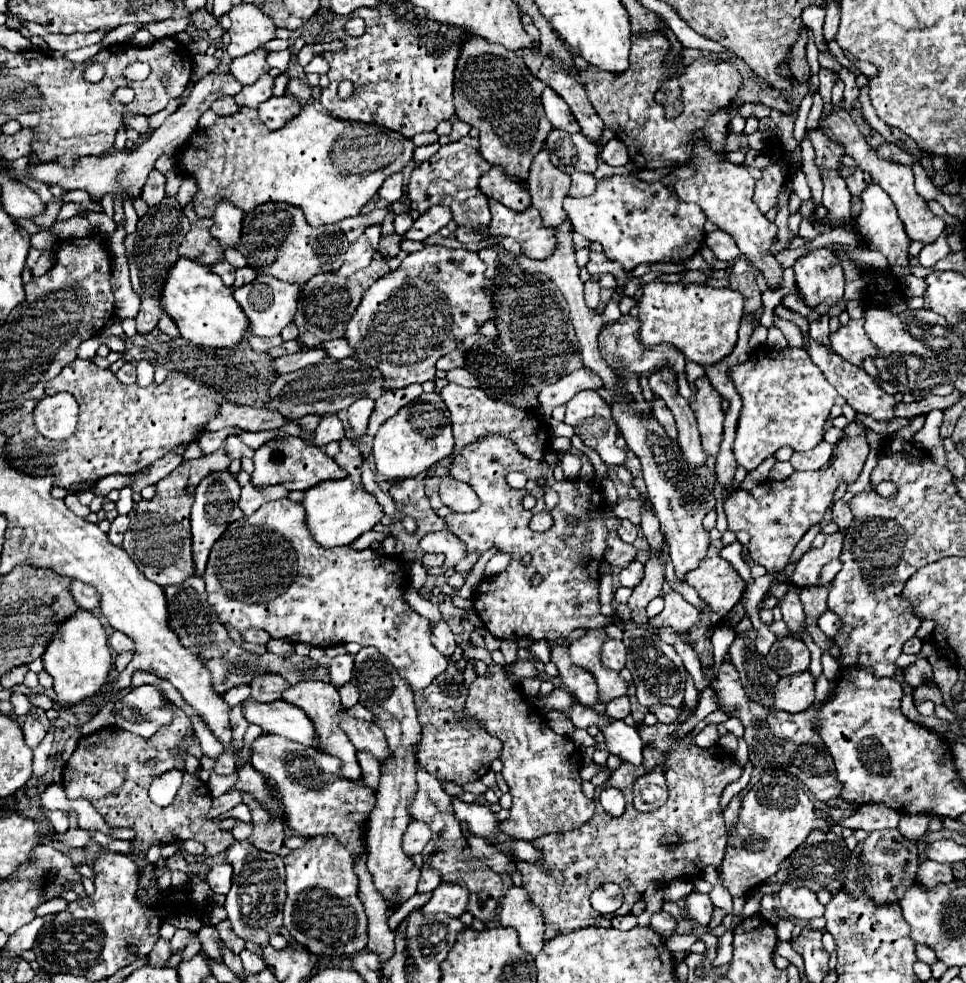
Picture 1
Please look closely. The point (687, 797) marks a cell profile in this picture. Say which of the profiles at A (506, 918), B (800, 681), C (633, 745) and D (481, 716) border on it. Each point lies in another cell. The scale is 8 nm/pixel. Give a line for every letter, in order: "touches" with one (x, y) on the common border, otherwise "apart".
A: touches (539, 911)
B: apart
C: touches (642, 752)
D: touches (570, 829)

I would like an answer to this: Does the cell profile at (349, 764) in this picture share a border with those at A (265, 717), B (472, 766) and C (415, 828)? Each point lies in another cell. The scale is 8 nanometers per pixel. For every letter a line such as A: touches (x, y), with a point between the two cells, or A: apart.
A: touches (306, 716)
B: apart
C: apart

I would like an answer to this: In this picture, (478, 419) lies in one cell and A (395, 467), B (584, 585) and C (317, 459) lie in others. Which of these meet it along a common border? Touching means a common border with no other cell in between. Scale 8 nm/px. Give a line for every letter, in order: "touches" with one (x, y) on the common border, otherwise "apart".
A: touches (450, 420)
B: touches (505, 437)
C: apart

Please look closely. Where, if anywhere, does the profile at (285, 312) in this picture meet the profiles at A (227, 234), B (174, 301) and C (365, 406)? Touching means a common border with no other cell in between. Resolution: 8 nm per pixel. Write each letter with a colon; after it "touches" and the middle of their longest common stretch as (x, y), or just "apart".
A: apart
B: touches (242, 310)
C: apart

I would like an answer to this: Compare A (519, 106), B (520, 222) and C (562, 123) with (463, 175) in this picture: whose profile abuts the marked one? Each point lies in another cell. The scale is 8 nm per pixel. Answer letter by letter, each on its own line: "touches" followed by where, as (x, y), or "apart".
A: touches (482, 155)
B: touches (490, 212)
C: apart

